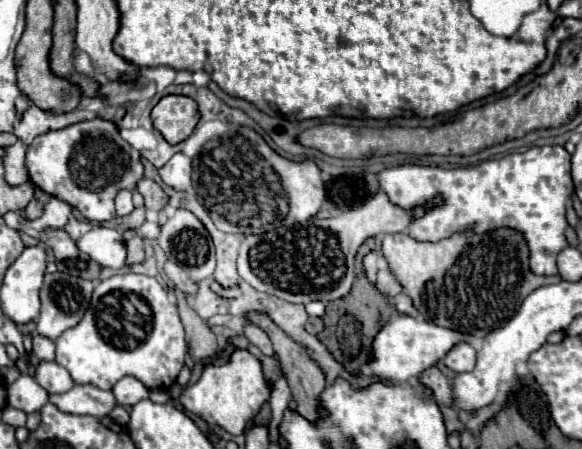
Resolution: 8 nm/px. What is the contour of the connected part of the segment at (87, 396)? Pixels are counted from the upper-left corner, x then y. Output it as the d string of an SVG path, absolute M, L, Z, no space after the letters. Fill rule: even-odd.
M78 384L64 394L52 394L50 402L66 414L90 414L98 418L108 416L116 406L116 398L110 390L100 390L92 384Z

